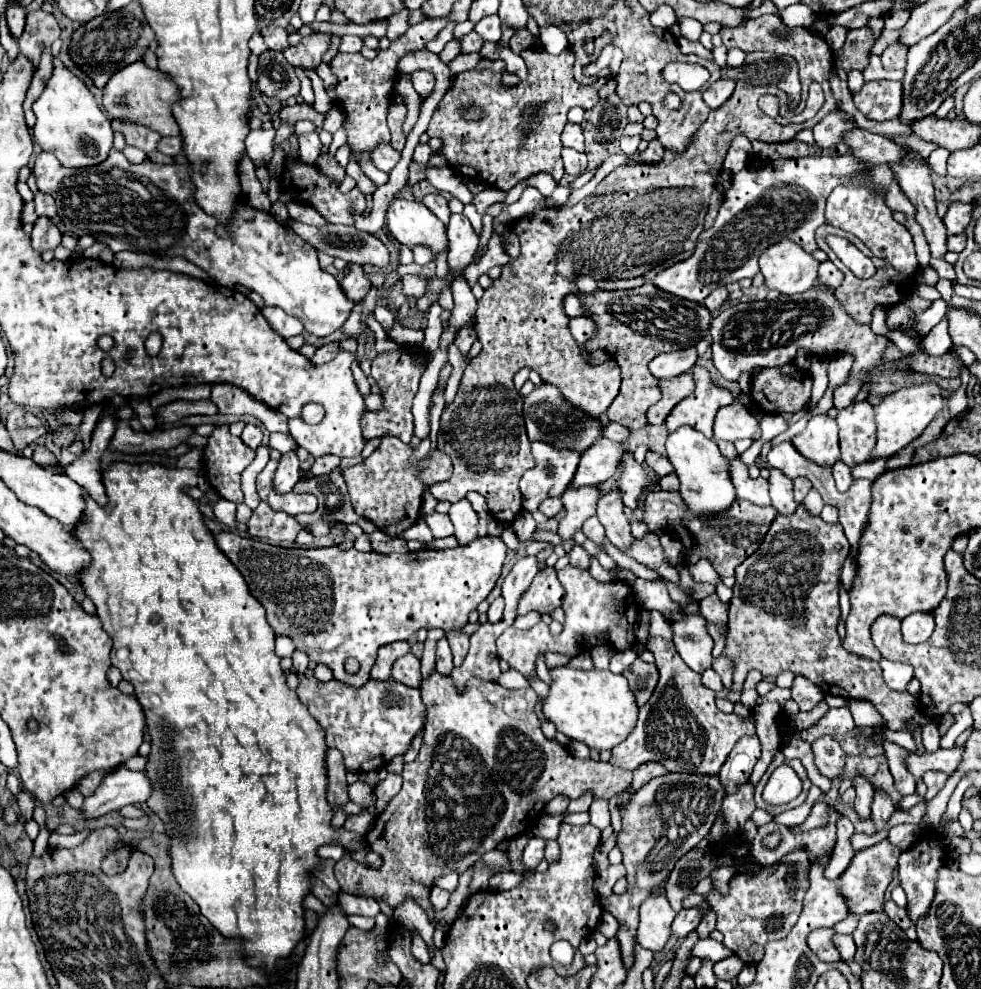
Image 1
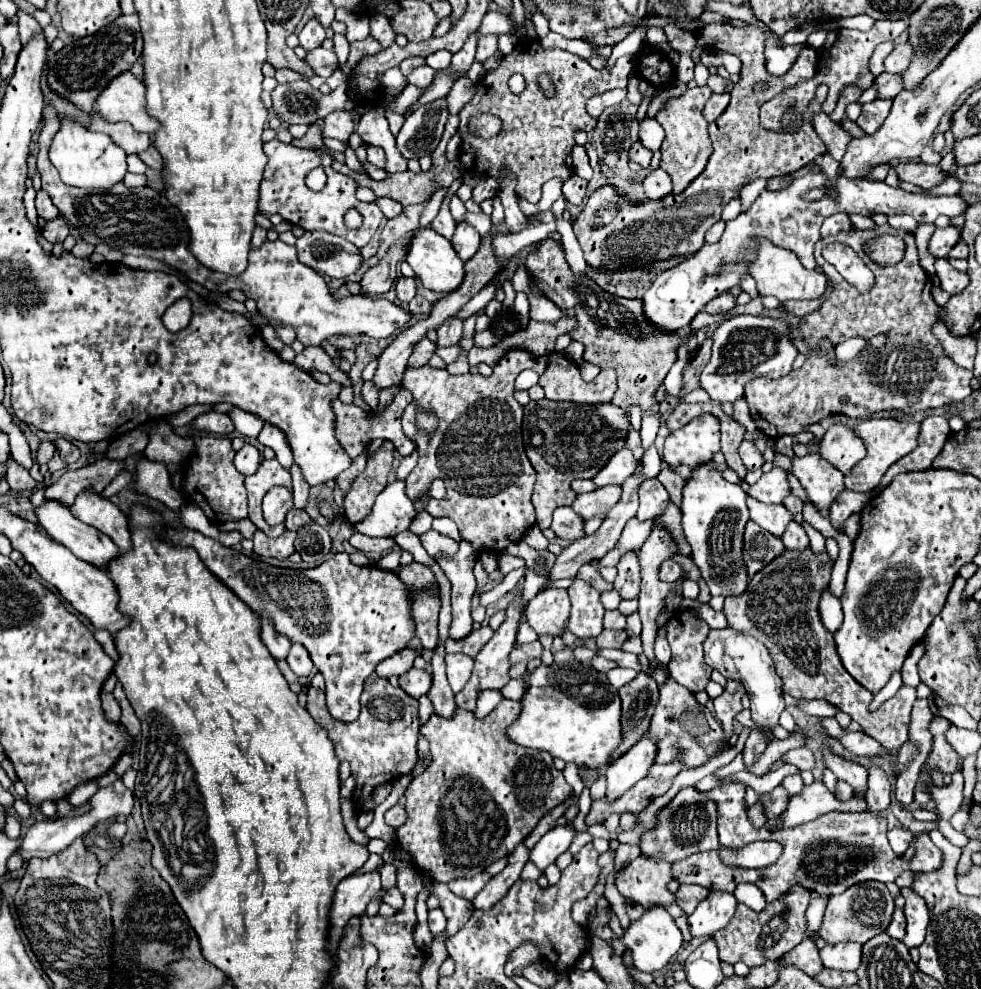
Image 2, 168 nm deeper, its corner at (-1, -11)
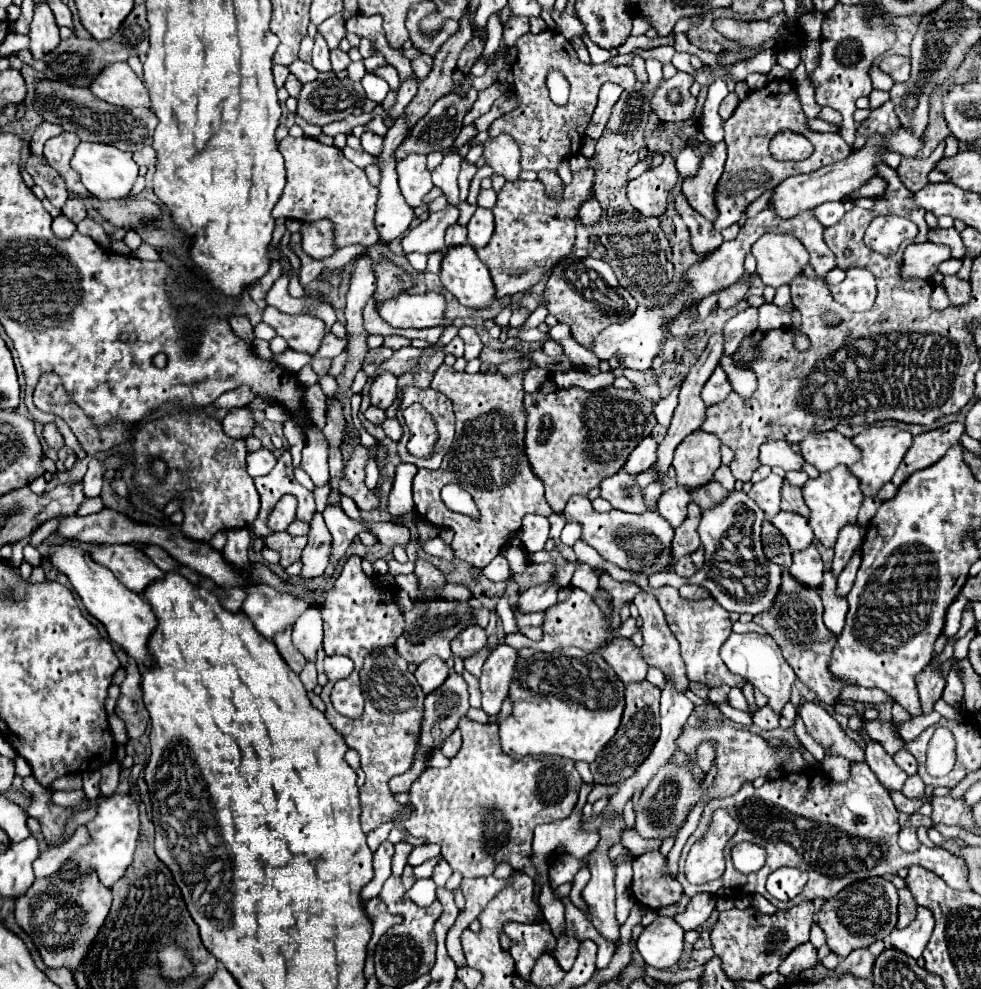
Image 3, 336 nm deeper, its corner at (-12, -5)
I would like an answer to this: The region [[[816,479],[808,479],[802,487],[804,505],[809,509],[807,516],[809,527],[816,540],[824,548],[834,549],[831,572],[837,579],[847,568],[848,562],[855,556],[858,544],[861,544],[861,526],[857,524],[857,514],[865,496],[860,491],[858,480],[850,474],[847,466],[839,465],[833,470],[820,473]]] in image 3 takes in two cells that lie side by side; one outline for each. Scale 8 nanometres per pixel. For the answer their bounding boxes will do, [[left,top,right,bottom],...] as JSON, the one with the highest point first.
[[802,465,865,548],[831,524,861,579]]

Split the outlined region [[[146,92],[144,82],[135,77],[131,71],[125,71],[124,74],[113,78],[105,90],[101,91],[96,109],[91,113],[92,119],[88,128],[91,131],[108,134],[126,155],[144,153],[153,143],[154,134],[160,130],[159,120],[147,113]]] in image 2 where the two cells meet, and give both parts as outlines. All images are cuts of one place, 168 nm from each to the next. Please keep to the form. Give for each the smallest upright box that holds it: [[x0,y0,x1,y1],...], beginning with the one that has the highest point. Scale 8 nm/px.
[[96,72,160,137],[88,110,153,154]]

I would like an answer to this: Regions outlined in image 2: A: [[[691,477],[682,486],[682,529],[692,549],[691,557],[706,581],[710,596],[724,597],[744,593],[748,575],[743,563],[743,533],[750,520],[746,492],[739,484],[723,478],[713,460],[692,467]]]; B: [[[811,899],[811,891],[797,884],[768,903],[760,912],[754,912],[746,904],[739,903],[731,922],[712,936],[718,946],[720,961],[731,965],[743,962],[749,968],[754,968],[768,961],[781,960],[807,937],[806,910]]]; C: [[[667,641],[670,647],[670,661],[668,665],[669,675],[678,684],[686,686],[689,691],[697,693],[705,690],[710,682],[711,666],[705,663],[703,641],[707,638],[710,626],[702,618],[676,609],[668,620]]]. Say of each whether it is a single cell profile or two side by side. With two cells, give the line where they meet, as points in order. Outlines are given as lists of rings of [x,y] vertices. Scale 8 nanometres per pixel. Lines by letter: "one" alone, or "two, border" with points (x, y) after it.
A: one
B: one
C: one

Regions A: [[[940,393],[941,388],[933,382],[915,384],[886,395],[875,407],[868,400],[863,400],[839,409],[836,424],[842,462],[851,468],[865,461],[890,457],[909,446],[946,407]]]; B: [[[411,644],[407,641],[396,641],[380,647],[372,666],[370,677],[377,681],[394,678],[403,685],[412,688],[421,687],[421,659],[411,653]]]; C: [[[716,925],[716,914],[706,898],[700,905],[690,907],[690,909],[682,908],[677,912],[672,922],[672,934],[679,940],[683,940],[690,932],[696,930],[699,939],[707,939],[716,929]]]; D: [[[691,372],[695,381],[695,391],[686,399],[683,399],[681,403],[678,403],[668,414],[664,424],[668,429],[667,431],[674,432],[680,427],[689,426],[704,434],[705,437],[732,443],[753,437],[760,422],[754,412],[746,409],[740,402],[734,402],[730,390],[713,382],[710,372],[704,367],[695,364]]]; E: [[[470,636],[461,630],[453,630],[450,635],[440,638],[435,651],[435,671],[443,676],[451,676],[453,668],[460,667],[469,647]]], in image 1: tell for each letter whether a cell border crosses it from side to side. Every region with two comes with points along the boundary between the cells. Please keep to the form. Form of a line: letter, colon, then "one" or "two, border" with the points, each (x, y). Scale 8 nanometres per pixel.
A: two, border (874, 407), (876, 440), (875, 445), (871, 449), (871, 459)
B: two, border (409, 652), (400, 656), (393, 663), (390, 669), (391, 677)
C: two, border (712, 910), (708, 910), (701, 917), (695, 929)
D: two, border (733, 402), (722, 407), (715, 414), (712, 424), (713, 437)
E: two, border (447, 636), (451, 652), (454, 667)

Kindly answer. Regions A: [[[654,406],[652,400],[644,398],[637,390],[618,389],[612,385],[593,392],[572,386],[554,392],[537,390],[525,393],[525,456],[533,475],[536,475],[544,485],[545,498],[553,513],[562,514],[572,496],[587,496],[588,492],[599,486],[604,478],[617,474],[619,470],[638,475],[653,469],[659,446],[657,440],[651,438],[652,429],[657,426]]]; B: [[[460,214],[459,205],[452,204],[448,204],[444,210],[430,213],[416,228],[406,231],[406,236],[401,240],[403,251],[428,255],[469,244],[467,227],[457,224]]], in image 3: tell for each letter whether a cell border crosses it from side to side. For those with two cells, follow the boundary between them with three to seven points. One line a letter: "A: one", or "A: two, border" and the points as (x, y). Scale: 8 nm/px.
A: two, border (650, 436), (644, 437), (633, 448), (623, 464), (623, 468)
B: two, border (456, 224), (450, 226), (444, 232), (445, 248)

